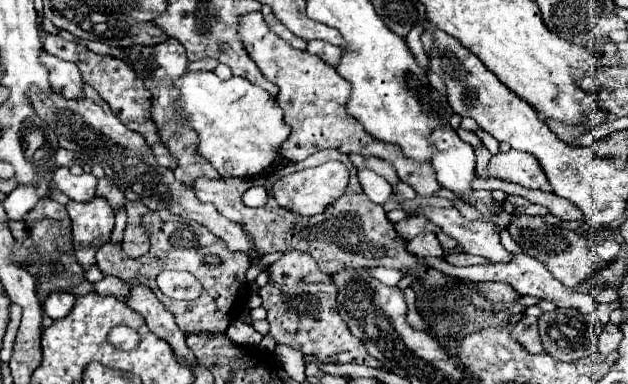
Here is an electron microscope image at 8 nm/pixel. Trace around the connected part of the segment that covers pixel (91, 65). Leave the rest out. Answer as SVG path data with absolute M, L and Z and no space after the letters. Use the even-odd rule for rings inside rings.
M47 35L45 41L43 41L43 49L45 49L47 53L51 53L51 55L63 59L63 61L73 61L73 63L79 67L79 71L81 71L81 75L83 75L83 81L89 83L89 85L109 103L111 111L113 111L131 131L141 133L141 135L149 141L149 147L151 147L151 151L155 153L157 163L163 165L163 167L169 167L169 169L175 169L175 167L177 167L177 159L175 159L175 157L169 153L169 149L163 145L161 135L159 135L159 131L157 131L157 125L155 125L153 119L151 119L151 99L153 99L153 95L151 95L151 91L145 87L143 79L137 77L137 73L135 73L133 67L125 65L125 61L121 61L121 59L107 57L107 55L97 55L97 53L93 53L93 51L81 47L81 45L75 43L75 41L65 41L65 39L61 39L59 35Z

